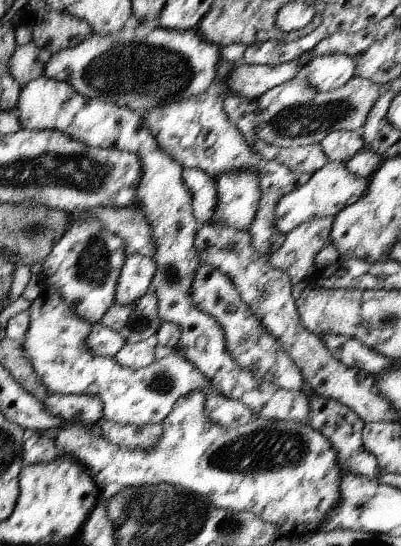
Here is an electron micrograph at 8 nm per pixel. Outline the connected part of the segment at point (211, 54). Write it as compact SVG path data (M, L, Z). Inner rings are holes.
M131 16L125 24L125 27L117 33L111 35L105 35L93 33L87 39L84 39L80 44L69 49L62 49L57 53L54 53L50 60L47 62L43 75L48 78L56 79L57 81L67 82L76 92L84 95L89 99L100 99L102 102L116 103L121 107L129 107L132 111L140 113L140 117L143 118L144 113L158 105L164 105L165 103L172 103L187 100L188 97L199 96L199 94L205 93L207 88L216 82L216 76L218 67L220 67L220 61L222 57L220 54L221 47L213 42L204 39L197 30L172 30L169 28L161 27L158 25L146 24L138 22L133 16Z

